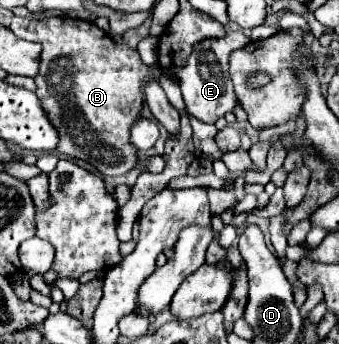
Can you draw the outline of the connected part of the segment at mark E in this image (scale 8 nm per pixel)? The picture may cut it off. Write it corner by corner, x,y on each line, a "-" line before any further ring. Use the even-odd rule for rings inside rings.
235,31
235,33
227,33
219,41
201,41
201,45
197,45
197,49
193,51
193,57
189,57
179,77
181,93
189,115
199,119
201,123
215,123
219,117
233,111
233,107
237,105
237,97
227,71
229,55
235,49
243,49
247,43
249,43
249,37
245,37
241,31

